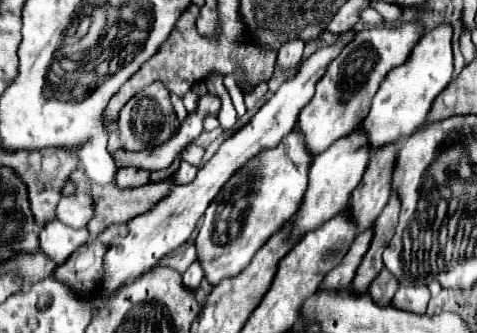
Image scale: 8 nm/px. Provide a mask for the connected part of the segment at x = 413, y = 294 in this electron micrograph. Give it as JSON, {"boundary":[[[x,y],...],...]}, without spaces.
{"boundary":[[[400,286],[392,298],[392,306],[414,314],[424,314],[428,300],[430,300],[430,292],[426,286]]]}

